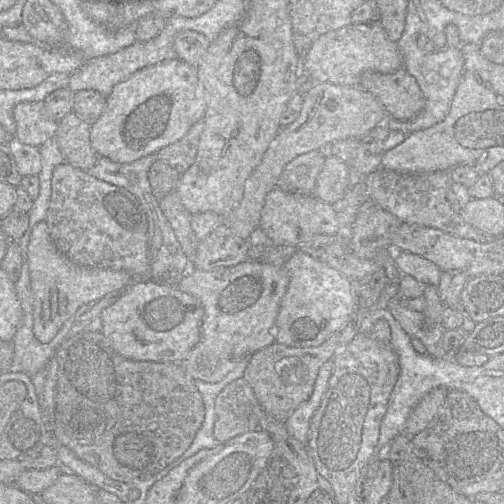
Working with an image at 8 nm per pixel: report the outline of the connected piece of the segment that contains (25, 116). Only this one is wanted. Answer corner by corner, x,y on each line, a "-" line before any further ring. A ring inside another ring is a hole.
44,102
19,103
13,109
13,118
16,123
16,131
14,136
21,143
39,148
48,139
56,135
58,123
46,116

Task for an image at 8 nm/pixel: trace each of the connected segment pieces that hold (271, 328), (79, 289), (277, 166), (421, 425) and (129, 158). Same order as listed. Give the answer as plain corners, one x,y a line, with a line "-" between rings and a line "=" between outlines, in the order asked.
260,260
243,261
232,267
209,271
190,268
177,288
196,297
204,310
200,341
181,362
194,380
221,381
241,360
273,344
280,304
289,277
283,267
=
45,220
38,223
31,233
27,258
33,298
33,334
43,344
49,343
79,308
91,302
97,302
108,295
116,295
133,282
133,276
125,270
85,267
71,261
54,245
=
315,83
303,95
303,106
297,119
280,129
270,143
260,163
245,183
239,205
225,217
222,224
243,240
259,227
261,211
267,194
276,188
284,167
296,157
318,150
327,143
346,139
360,139
376,127
385,124
390,117
382,104
369,92
359,87
338,86
331,83
=
440,386
428,392
411,412
403,432
412,437
426,428
445,400
448,391
446,387
=
179,58
136,71
117,84
106,101
103,114
91,125
90,142
99,157
119,164
133,163
179,141
206,111
197,67

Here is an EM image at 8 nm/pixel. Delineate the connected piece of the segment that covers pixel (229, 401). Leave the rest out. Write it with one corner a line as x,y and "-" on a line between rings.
243,377
222,389
216,398
214,408
213,435
221,443
258,430
264,411
254,390

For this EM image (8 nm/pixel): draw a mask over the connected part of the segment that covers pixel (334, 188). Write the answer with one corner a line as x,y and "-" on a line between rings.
326,158
316,181
313,196
331,205
339,205
350,188
349,166
340,159

